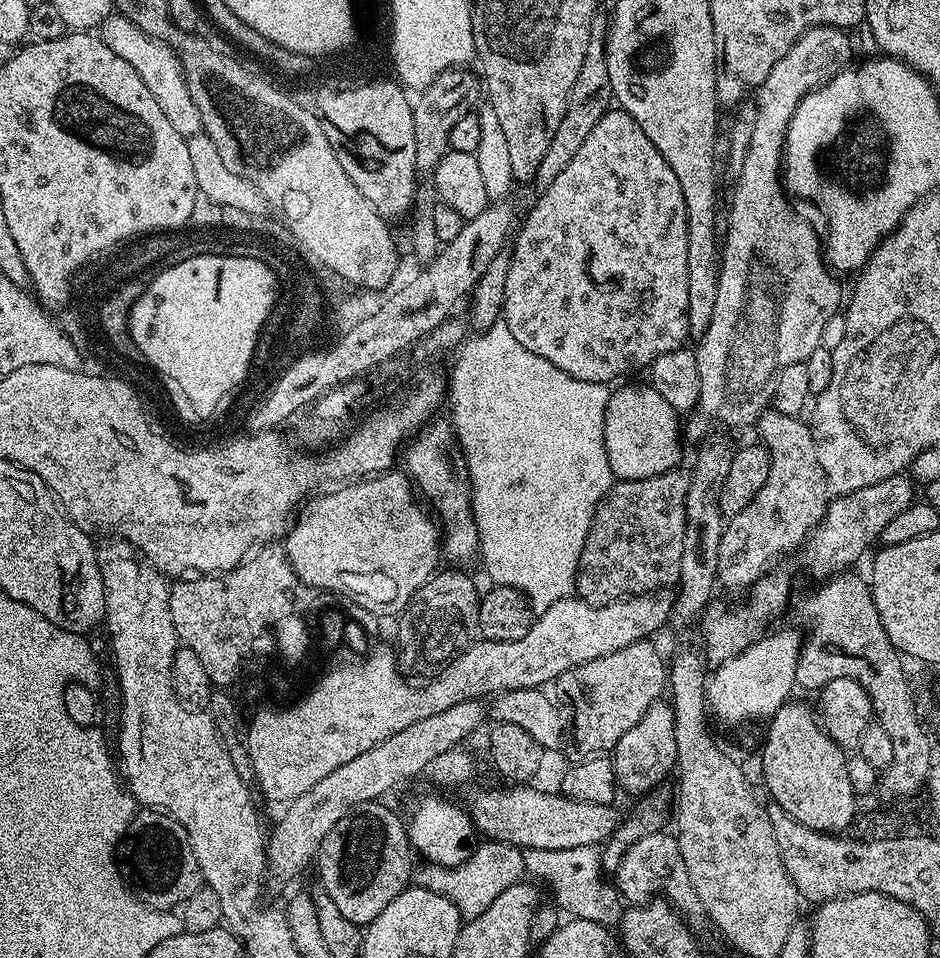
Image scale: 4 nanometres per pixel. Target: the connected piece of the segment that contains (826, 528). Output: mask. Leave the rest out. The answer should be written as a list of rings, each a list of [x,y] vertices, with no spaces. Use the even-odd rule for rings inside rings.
[[[911,475],[891,476],[882,482],[874,482],[874,486],[862,486],[862,490],[854,490],[829,499],[828,508],[819,524],[812,530],[811,536],[799,549],[800,564],[812,576],[831,578],[852,564],[872,543],[883,537],[886,526],[909,508],[914,502],[912,496],[914,481]]]

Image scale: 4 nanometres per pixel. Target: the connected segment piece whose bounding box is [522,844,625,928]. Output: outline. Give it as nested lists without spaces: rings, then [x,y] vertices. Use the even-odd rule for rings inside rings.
[[[574,846],[567,850],[546,850],[545,848],[526,848],[522,850],[525,871],[542,880],[550,880],[554,888],[555,905],[568,916],[584,921],[594,921],[607,928],[619,927],[624,916],[624,904],[619,891],[611,885],[606,886],[605,873],[601,866],[601,847]]]

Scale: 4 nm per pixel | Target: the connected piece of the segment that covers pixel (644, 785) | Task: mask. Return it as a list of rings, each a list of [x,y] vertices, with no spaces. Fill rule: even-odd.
[[[657,702],[651,704],[646,710],[646,714],[642,714],[642,718],[638,722],[634,722],[634,726],[630,726],[630,730],[626,730],[626,734],[622,734],[622,738],[618,738],[615,748],[610,753],[610,759],[614,770],[616,771],[616,782],[621,789],[624,788],[632,795],[632,798],[639,798],[653,790],[659,789],[660,784],[668,776],[668,771],[676,768],[676,739],[674,738],[674,710],[671,703]]]

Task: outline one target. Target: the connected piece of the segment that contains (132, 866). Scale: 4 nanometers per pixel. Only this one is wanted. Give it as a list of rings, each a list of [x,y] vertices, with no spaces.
[[[137,811],[120,842],[118,863],[124,873],[124,883],[135,892],[138,899],[144,901],[150,908],[175,909],[183,905],[184,900],[190,898],[190,894],[194,894],[202,886],[200,867],[194,858],[194,850],[190,850],[190,838],[186,838],[186,830],[182,830],[178,821],[170,818],[165,812]]]

